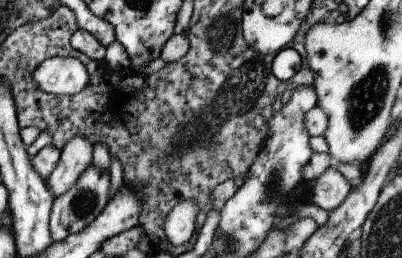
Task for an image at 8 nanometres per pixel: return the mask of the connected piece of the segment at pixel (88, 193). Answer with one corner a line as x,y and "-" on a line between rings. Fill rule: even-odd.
87,164
81,172
81,176
77,176
77,182
73,182
73,186
69,186
61,196
52,198
50,208
50,216
48,227
50,230
50,238
53,241
63,240
71,233
77,233
85,228
100,212
108,201
110,182
107,170
102,170

